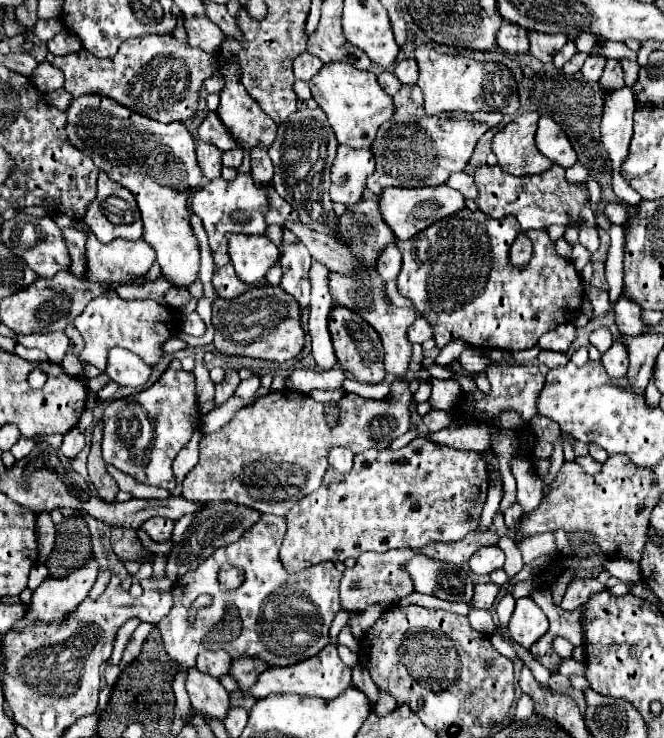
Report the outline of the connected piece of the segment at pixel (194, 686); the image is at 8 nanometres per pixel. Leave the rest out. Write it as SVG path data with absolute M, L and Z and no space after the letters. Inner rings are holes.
M190 668L186 690L196 712L224 722L230 710L230 696L220 680L214 676L204 676L202 672L196 672L196 668Z

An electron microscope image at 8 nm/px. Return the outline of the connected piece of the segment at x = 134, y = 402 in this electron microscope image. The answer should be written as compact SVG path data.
M172 360L166 372L150 388L120 400L112 400L104 410L104 460L140 484L174 490L176 478L172 472L172 462L200 426L200 408L196 402L194 382L194 374L184 372L180 360Z

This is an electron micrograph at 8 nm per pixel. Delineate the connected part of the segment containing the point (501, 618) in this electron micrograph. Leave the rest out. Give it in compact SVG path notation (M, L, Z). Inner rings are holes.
M506 594L500 604L498 604L498 632L502 634L504 628L508 628L508 622L510 622L510 616L514 612L514 598L510 598L510 594Z

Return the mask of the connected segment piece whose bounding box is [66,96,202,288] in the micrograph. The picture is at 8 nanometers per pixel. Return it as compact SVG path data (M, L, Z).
M104 96L74 98L68 114L70 142L90 156L94 164L108 174L110 180L128 188L138 202L144 222L144 240L156 248L156 262L164 278L186 288L198 278L200 246L190 226L188 194L202 184L202 172L196 162L196 142L182 122L162 124L148 120Z

